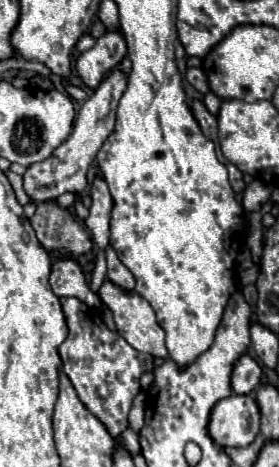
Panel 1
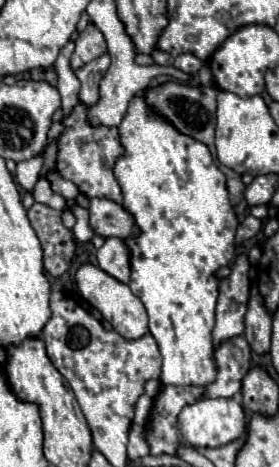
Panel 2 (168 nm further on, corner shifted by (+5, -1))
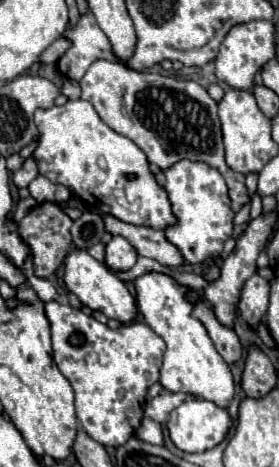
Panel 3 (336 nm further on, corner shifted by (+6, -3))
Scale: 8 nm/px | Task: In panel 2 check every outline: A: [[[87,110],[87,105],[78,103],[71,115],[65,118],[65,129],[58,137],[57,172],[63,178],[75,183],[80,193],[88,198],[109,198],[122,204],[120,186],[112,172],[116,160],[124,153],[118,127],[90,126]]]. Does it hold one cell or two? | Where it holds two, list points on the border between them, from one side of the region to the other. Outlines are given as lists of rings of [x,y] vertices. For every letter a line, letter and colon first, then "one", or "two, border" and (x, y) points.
A: one

